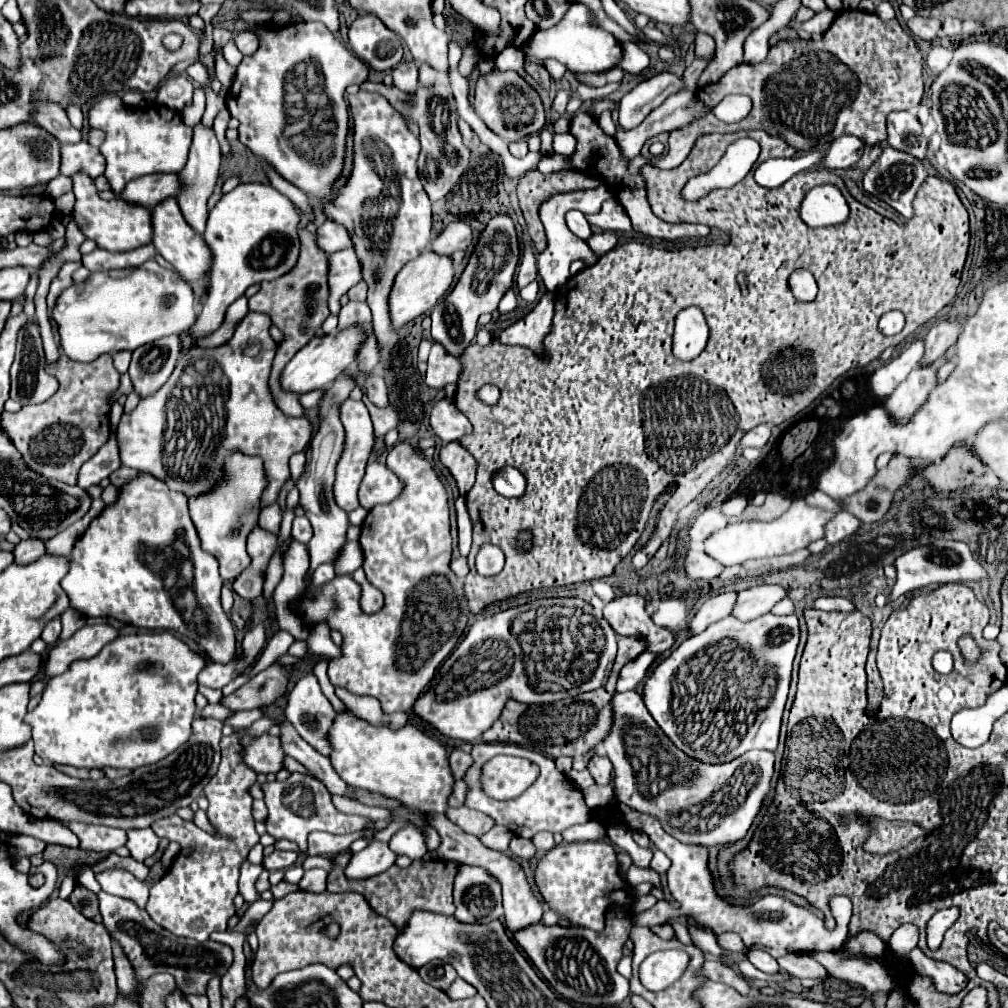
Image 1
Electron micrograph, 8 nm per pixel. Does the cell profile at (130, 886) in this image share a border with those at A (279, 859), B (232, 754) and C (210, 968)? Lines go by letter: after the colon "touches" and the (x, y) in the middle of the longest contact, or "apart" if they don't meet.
A: apart
B: touches (148, 894)
C: touches (124, 897)

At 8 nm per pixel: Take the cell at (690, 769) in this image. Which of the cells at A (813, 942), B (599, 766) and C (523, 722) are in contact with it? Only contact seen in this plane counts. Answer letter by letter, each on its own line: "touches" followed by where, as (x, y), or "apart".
A: touches (669, 833)
B: touches (611, 768)
C: touches (611, 716)

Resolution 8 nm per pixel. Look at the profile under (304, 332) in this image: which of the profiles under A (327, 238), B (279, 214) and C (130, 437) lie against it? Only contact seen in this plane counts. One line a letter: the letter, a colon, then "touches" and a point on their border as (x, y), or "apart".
A: touches (318, 246)
B: touches (293, 265)
C: touches (271, 395)

